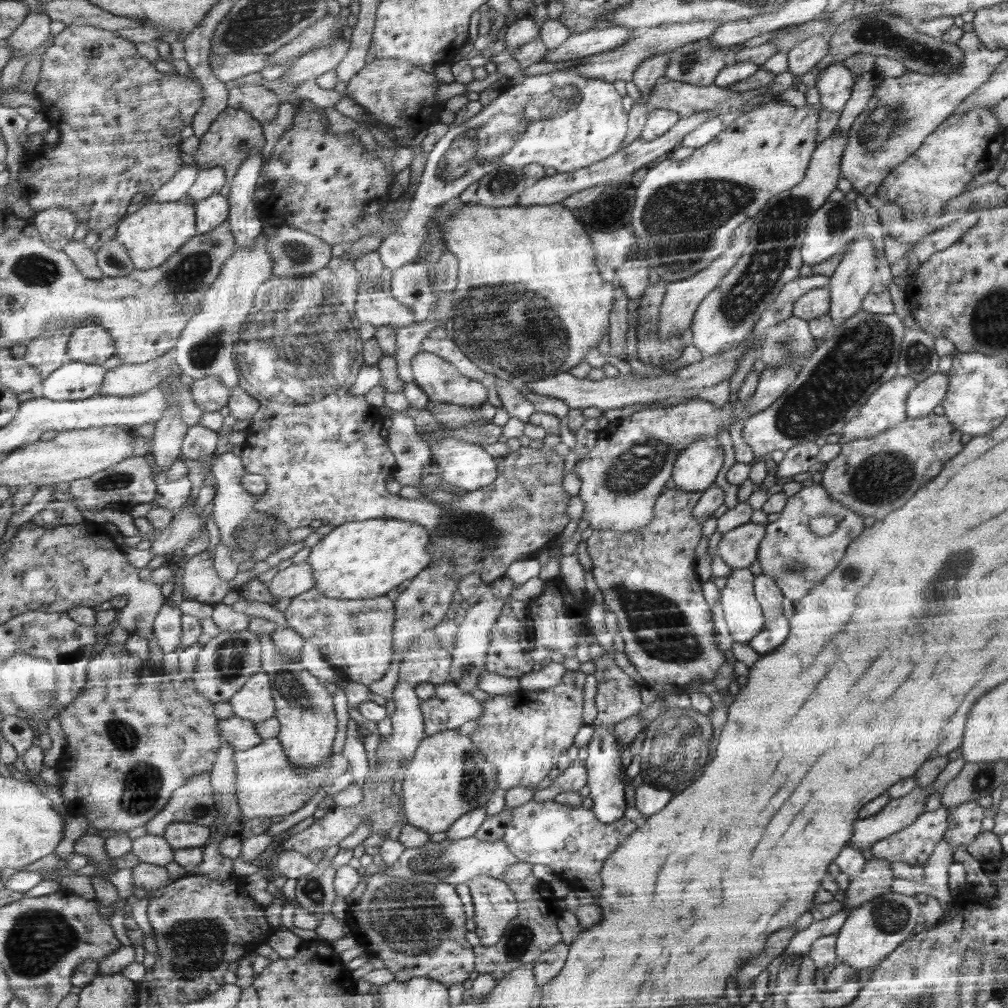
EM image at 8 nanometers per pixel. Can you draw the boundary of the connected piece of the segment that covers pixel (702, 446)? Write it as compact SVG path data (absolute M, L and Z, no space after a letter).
M705 436L687 446L674 463L673 481L676 487L690 492L709 489L724 462L724 450L716 436Z

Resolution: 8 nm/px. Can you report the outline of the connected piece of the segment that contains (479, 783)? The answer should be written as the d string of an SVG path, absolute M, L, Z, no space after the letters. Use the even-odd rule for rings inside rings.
M457 728L445 730L425 737L425 740L418 745L414 756L405 772L405 779L402 790L405 799L404 814L408 820L407 824L415 828L424 830L428 835L436 838L436 832L441 836L458 821L458 818L476 810L486 808L494 790L497 789L497 770L492 762L485 759L485 755L477 749L476 743L470 738L469 734L460 734Z

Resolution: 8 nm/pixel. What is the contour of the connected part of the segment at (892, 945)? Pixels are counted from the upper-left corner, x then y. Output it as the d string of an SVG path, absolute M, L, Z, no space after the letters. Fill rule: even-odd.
M888 891L886 894L873 898L872 901L865 902L860 906L853 908L846 917L842 928L837 933L837 958L839 964L847 964L856 970L874 966L876 962L880 962L882 958L886 958L888 954L904 943L904 940L914 932L914 926L918 924L918 916L924 913L930 916L930 924L936 926L940 922L940 918L944 918L945 912L940 910L940 914L936 914L934 910L940 908L940 903L931 896L928 896L927 903L920 904L916 902L916 897L904 896L904 894Z

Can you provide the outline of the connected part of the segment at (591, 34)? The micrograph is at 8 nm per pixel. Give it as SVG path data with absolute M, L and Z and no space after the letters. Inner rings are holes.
M608 26L603 29L592 29L570 36L559 46L547 49L544 62L562 62L582 59L602 51L610 51L618 47L631 35L632 28L625 26Z

